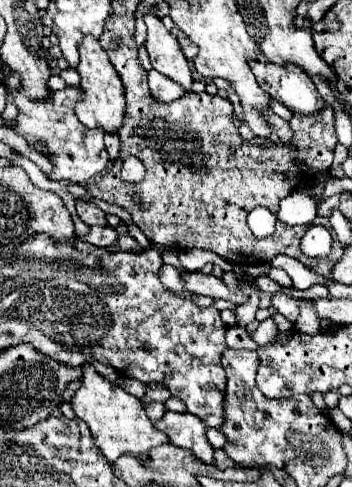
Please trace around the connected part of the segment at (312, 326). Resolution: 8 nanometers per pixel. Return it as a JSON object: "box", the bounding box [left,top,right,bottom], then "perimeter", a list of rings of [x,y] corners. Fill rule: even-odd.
{"box":[295,303,320,335],"perimeter":[[[302,303],[299,307],[299,317],[295,321],[295,329],[308,335],[315,335],[320,331],[320,318],[314,307],[309,303]]]}

